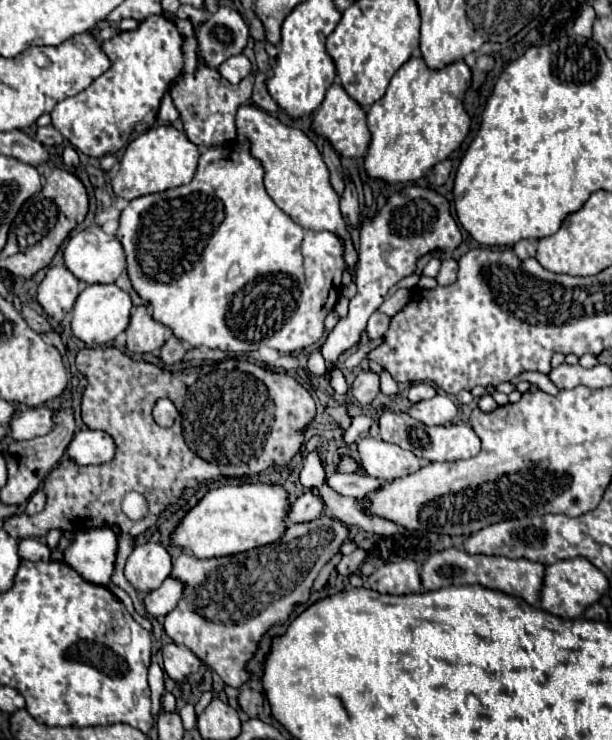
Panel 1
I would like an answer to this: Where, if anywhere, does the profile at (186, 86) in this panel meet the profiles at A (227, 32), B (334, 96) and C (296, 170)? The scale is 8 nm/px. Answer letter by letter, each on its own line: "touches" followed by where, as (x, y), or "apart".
A: touches (206, 63)
B: apart
C: touches (236, 117)

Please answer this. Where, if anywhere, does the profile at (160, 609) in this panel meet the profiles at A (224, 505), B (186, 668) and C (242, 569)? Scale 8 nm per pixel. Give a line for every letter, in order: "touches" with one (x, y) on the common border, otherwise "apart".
A: apart
B: apart
C: touches (181, 592)

